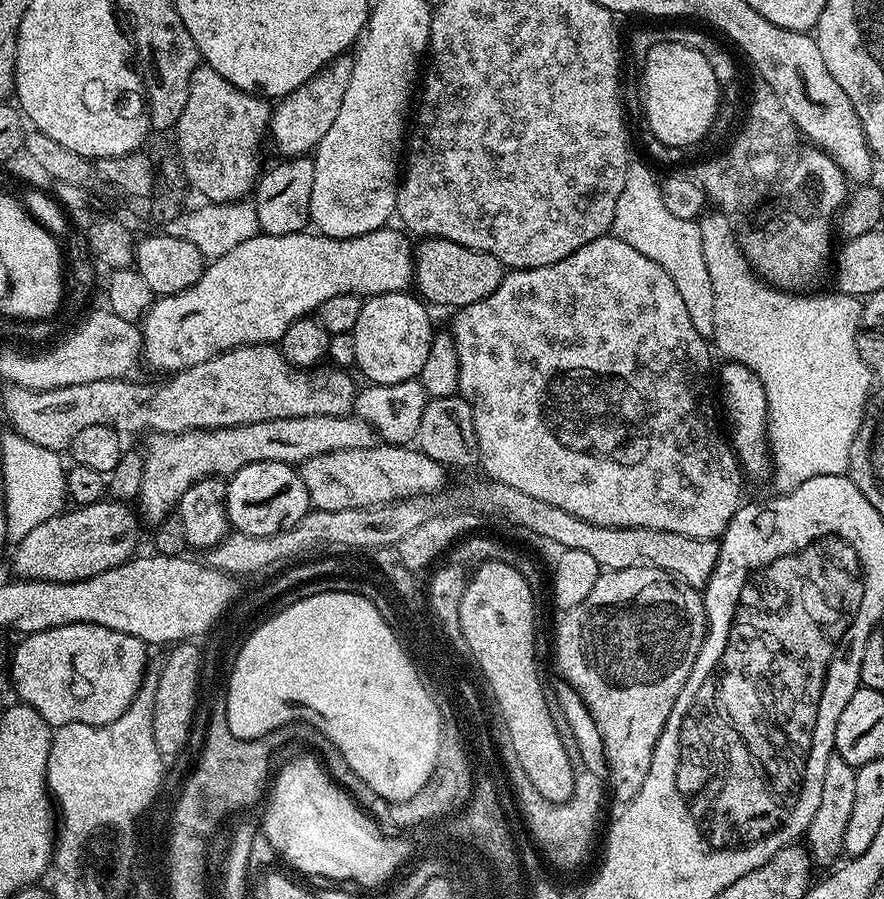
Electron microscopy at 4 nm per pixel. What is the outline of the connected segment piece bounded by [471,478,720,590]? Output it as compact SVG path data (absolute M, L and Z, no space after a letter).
M480 478L472 488L471 507L477 513L493 512L496 516L505 516L512 524L557 544L557 549L586 550L598 562L601 570L613 572L638 566L650 566L663 572L669 572L677 580L686 582L690 587L702 590L708 579L714 574L714 566L720 553L719 539L686 538L686 534L670 534L670 530L650 530L646 526L630 526L615 528L614 526L598 526L594 522L586 522L582 518L574 518L574 514L566 514L566 510L558 510L558 506L550 506L550 502L541 502L539 498L530 498L530 494L522 494L522 490L514 490L514 486L506 486L497 480Z

